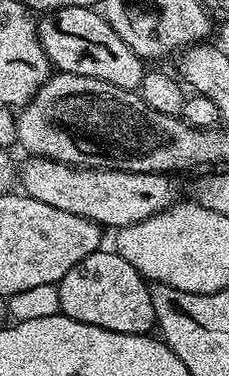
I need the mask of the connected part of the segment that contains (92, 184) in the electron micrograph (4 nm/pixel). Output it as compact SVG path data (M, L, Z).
M39 157L28 162L32 163L26 164L25 167L23 164L22 167L23 194L38 201L46 201L46 205L54 205L54 209L62 209L62 213L78 213L78 217L86 217L90 221L100 224L104 229L108 229L108 227L119 229L130 223L136 223L166 207L171 207L177 198L176 187L172 184L173 176L168 173L111 171L109 167L78 167L70 163L59 163L53 159Z

